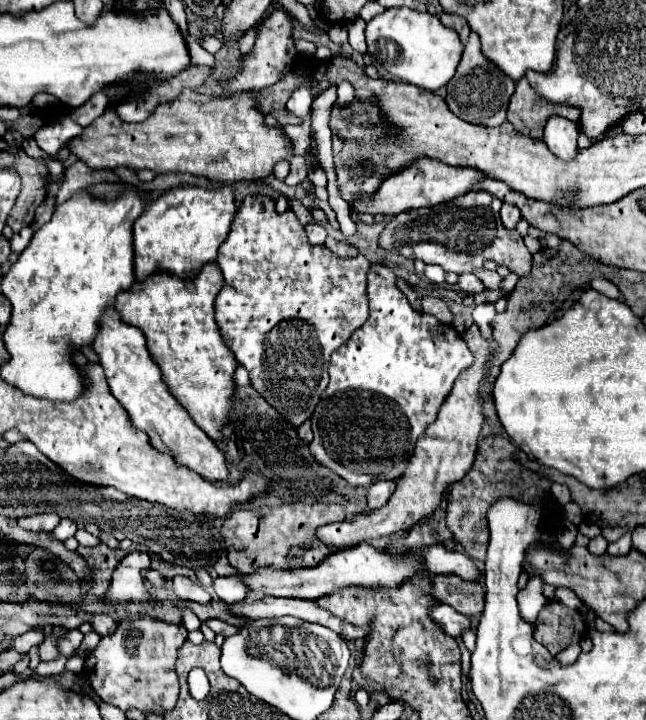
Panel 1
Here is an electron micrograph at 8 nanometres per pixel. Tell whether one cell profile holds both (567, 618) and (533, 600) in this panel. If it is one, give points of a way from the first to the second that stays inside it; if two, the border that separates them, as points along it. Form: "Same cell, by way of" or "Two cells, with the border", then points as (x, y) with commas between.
Two cells, with the border (534, 625), (536, 623), (538, 614), (542, 611), (542, 608), (546, 606), (546, 604), (550, 600)

